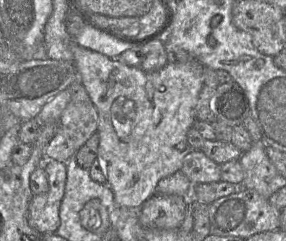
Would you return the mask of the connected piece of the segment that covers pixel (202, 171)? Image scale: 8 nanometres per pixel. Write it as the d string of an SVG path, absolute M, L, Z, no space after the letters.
M192 150L185 156L181 171L192 185L221 181L220 165L201 150Z

